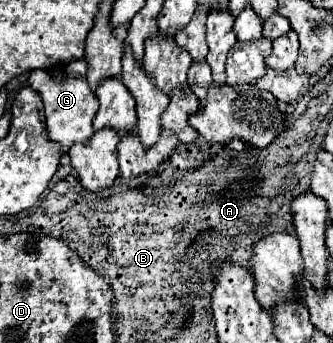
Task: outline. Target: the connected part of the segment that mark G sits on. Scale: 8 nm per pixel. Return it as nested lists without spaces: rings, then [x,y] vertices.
[[[78,59],[62,67],[60,77],[52,77],[48,71],[36,69],[30,73],[28,83],[34,91],[40,93],[46,111],[46,129],[48,137],[60,143],[62,153],[66,153],[74,143],[88,143],[92,137],[92,119],[98,111],[98,99],[86,83],[86,61]]]

